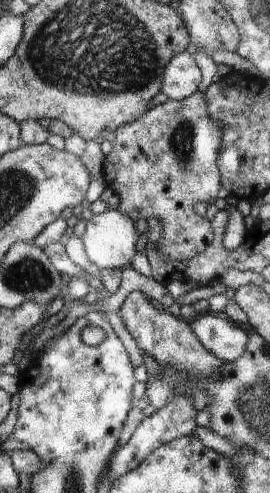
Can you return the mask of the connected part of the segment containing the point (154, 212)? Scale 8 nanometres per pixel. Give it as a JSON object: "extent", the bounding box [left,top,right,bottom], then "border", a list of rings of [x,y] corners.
{"extent":[103,91,222,260],"border":[[[196,91],[184,100],[167,99],[164,104],[148,109],[130,124],[123,124],[116,130],[112,152],[104,157],[103,170],[106,172],[108,188],[112,188],[119,196],[117,207],[120,214],[130,216],[133,221],[140,218],[160,219],[162,236],[157,240],[155,249],[166,260],[194,259],[212,244],[214,238],[212,221],[194,212],[198,202],[213,203],[218,198],[221,188],[218,155],[222,130],[220,125],[208,114],[208,105],[204,93]]]}

